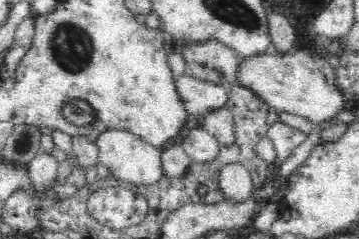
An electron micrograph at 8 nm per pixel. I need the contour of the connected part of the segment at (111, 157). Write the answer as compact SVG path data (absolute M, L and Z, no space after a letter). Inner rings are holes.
M107 128L96 137L94 143L98 149L98 161L122 184L146 190L147 185L153 185L163 175L161 149L149 145L143 138L126 129Z

